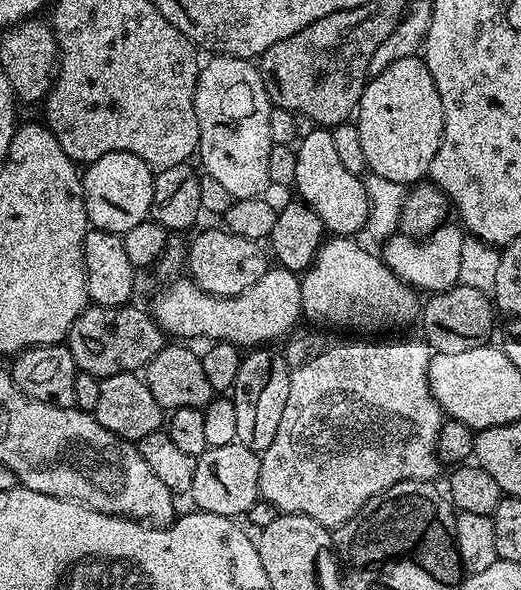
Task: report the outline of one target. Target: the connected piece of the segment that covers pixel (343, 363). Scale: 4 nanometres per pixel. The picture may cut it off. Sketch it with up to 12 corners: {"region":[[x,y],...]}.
{"region":[[298,336],[261,499],[331,530],[437,481],[418,340]]}

